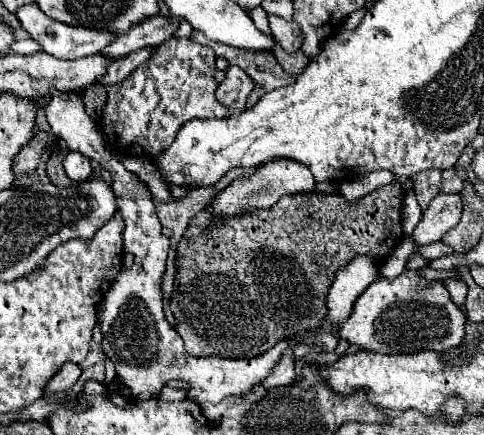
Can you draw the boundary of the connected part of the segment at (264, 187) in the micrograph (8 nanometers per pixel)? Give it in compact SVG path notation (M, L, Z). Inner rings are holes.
M274 161L274 165L262 165L260 171L246 179L234 181L228 189L224 189L220 195L214 197L214 213L222 213L222 217L232 217L238 215L244 209L252 207L272 207L282 195L286 193L302 193L302 191L312 191L314 189L314 177L310 177L308 169L302 169L302 165L294 165L292 161Z

